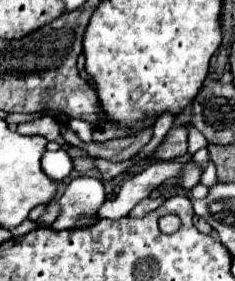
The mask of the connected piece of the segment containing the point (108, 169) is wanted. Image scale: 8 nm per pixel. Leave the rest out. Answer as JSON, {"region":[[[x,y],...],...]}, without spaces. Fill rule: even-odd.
{"region":[[[91,158],[91,160],[95,163],[95,167],[101,171],[103,181],[109,181],[115,175],[127,171],[131,167],[131,161],[133,161],[133,159],[127,159],[127,161],[121,161],[121,163],[113,163],[113,161],[107,161],[107,159]]]}

